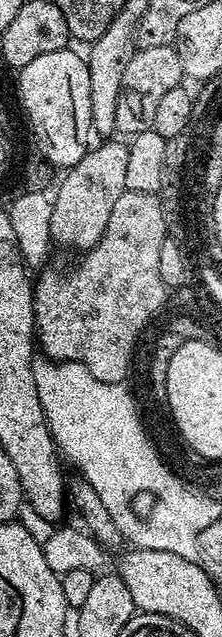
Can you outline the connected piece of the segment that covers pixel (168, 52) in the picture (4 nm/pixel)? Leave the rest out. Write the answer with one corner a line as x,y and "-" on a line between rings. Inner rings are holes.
157,45
138,48
133,53
133,57
129,57
129,65
125,65
125,74
121,76
121,93
117,93
116,132
120,136
130,137
151,130
153,116
157,114
165,93
169,93
169,89
180,86
184,79
181,57
174,46

